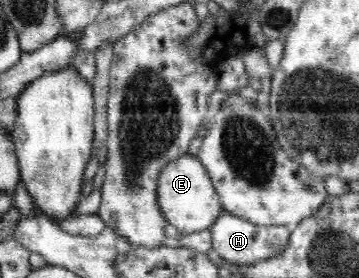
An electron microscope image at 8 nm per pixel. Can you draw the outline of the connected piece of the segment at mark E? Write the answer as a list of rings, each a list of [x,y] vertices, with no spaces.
[[[188,153],[173,159],[161,169],[157,177],[157,202],[165,220],[181,234],[211,230],[221,213],[226,211],[205,166],[197,156]]]

